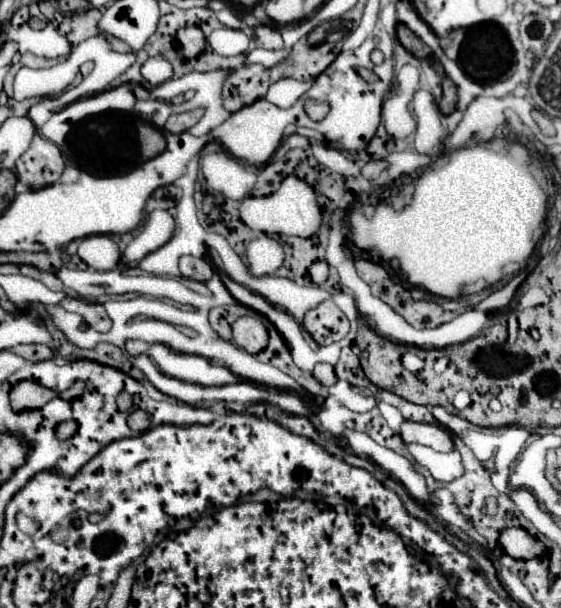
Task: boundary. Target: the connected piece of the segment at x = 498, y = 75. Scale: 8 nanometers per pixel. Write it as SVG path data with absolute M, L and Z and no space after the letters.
M480 22L480 24L474 24L474 26L466 28L464 30L464 40L460 42L460 48L458 48L456 62L472 80L476 80L480 84L506 80L514 74L512 44L510 44L506 32L496 22Z

